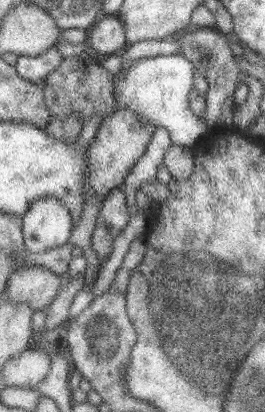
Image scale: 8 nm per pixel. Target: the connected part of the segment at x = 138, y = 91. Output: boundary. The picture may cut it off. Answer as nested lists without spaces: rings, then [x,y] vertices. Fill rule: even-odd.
[[[183,56],[146,57],[114,76],[111,93],[117,109],[132,109],[141,121],[165,129],[172,145],[191,149],[209,131],[205,121],[194,115],[188,105],[193,80],[194,67]]]

